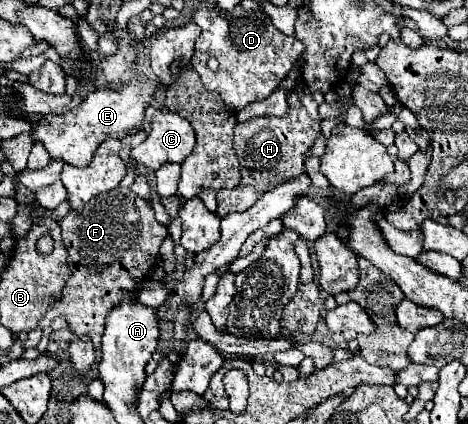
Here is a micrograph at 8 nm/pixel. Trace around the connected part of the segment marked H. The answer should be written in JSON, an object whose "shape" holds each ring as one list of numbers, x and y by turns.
{"shape":[[296,91,288,95,288,107,288,113,282,117,258,117,254,121,246,121,246,125,236,125,234,151,240,161,242,181,236,189,216,193,220,217,250,209,266,191,274,189,282,181,288,181,290,177,298,177,296,173,304,169,302,153,316,141,318,121,308,115]]}

